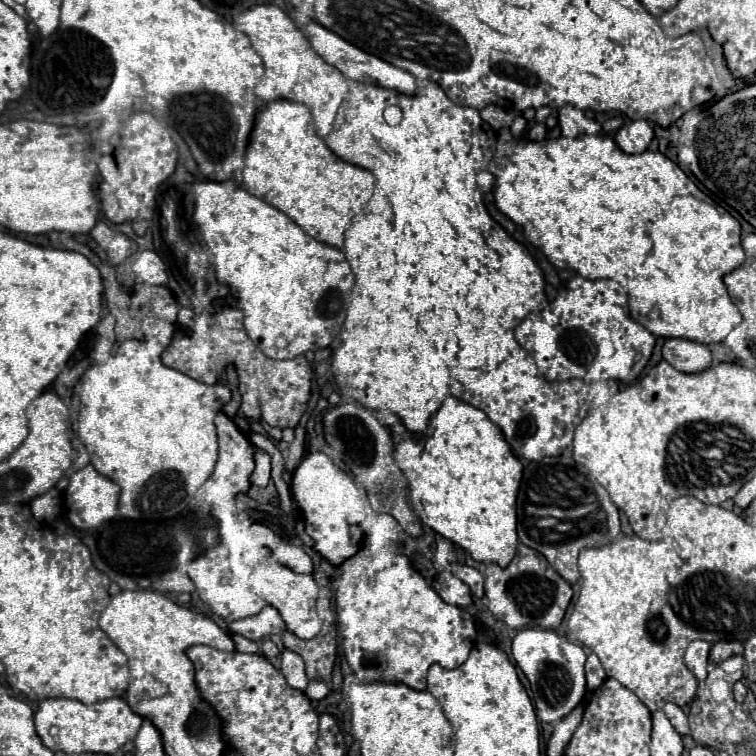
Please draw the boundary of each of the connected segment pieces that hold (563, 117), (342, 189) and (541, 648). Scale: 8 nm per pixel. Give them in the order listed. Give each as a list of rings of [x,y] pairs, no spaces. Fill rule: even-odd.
[[[573,104],[557,108],[557,124],[561,128],[561,136],[569,138],[575,138],[579,134],[597,134],[601,131],[600,124],[585,118],[585,114]]]
[[[289,100],[269,102],[257,114],[249,152],[245,156],[243,178],[245,178],[247,192],[265,200],[267,204],[275,206],[277,210],[285,212],[311,238],[321,240],[325,244],[331,244],[335,248],[343,246],[345,230],[349,228],[351,220],[355,216],[361,216],[367,212],[365,208],[373,196],[373,190],[375,190],[375,176],[369,170],[343,162],[327,148],[325,140],[317,134],[317,126],[315,126],[315,120],[313,120],[309,106],[305,106],[301,102],[289,102]]]
[[[521,628],[511,640],[511,656],[529,680],[533,704],[543,722],[555,722],[579,704],[585,694],[585,650],[555,630]]]

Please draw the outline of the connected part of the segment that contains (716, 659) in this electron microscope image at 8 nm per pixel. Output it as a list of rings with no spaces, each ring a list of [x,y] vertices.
[[[717,642],[717,644],[713,644],[713,648],[711,648],[711,654],[709,654],[709,660],[713,662],[713,664],[719,664],[719,662],[723,662],[725,658],[729,658],[729,656],[733,656],[733,654],[741,654],[741,644],[739,642]]]

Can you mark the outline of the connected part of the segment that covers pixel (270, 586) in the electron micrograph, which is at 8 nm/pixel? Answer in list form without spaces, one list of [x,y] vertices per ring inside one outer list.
[[[271,566],[271,568],[259,568],[251,578],[251,588],[255,594],[259,594],[267,604],[277,608],[283,622],[287,624],[287,630],[295,634],[297,638],[315,638],[321,630],[321,622],[317,618],[317,594],[319,586],[311,578],[311,574],[297,574],[285,566]]]

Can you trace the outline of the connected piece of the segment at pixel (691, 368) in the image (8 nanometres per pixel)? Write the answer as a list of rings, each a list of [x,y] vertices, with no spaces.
[[[681,338],[665,340],[663,360],[685,374],[699,374],[713,366],[713,354],[707,346]]]

